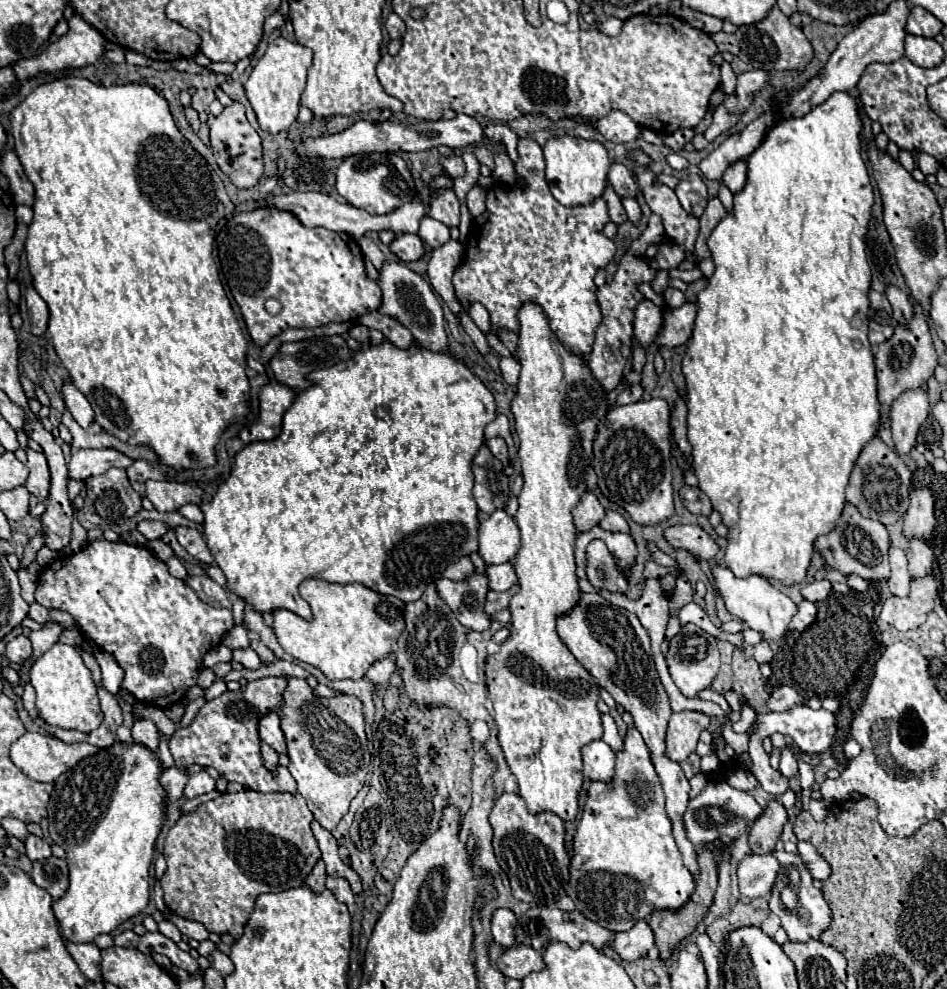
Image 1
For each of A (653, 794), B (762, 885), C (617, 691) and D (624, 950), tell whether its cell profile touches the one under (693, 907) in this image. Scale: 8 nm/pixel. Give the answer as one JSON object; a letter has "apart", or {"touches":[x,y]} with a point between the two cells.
{"A":{"touches":[675,909]},"B":"apart","C":{"touches":[697,864]},"D":{"touches":[651,930]}}

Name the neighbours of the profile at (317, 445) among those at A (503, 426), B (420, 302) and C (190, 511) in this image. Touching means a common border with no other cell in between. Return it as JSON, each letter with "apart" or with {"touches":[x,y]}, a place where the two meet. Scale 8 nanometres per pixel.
{"A":{"touches":[486,426]},"B":{"touches":[429,349]},"C":{"touches":[202,513]}}

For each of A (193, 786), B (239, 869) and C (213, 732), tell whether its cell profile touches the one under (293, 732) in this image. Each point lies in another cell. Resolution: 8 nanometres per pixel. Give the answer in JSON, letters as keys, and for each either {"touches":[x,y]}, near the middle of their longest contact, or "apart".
{"A":"apart","B":{"touches":[306,804]},"C":{"touches":[293,778]}}

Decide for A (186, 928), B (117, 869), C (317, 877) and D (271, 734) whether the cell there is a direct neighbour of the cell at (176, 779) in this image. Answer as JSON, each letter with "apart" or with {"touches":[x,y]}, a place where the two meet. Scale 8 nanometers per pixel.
{"A":"apart","B":{"touches":[162,788]},"C":"apart","D":"apart"}

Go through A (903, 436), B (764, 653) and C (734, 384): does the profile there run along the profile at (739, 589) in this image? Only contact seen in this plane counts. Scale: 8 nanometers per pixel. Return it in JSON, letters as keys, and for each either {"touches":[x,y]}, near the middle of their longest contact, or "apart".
{"A":"apart","B":{"touches":[767,640]},"C":{"touches":[746,577]}}

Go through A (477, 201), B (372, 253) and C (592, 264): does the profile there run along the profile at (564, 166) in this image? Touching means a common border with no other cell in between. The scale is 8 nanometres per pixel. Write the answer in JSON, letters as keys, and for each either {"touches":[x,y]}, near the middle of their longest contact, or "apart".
{"A":"apart","B":"apart","C":{"touches":[552,193]}}

